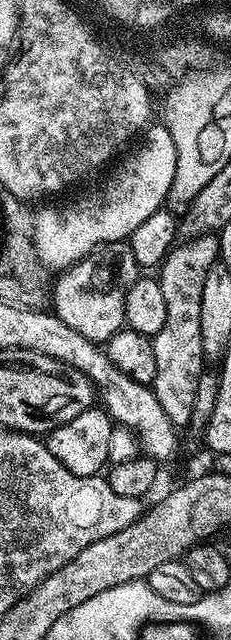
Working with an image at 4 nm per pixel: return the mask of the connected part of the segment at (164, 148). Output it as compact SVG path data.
M156 122L143 132L144 144L113 173L101 199L96 199L93 203L84 203L81 207L44 207L35 212L33 223L37 254L49 268L67 269L101 243L127 240L128 236L134 233L134 229L138 229L138 225L142 225L142 221L150 217L150 213L165 206L170 185L174 181L174 169L178 165L178 153L174 149L174 137L170 137L170 129L163 122Z

